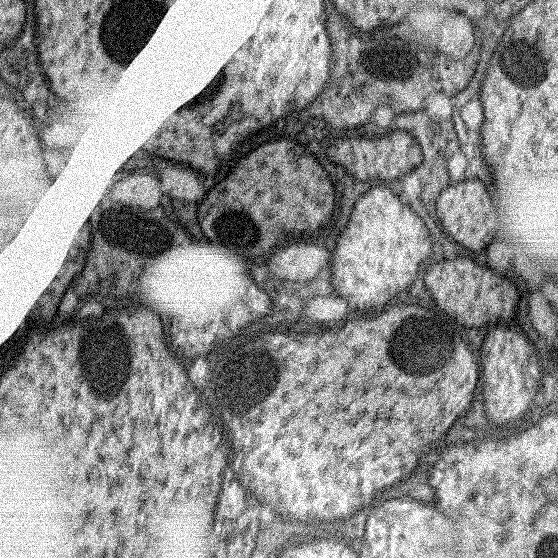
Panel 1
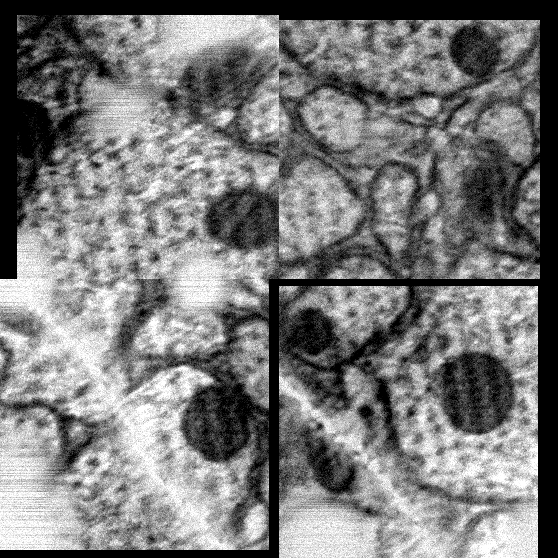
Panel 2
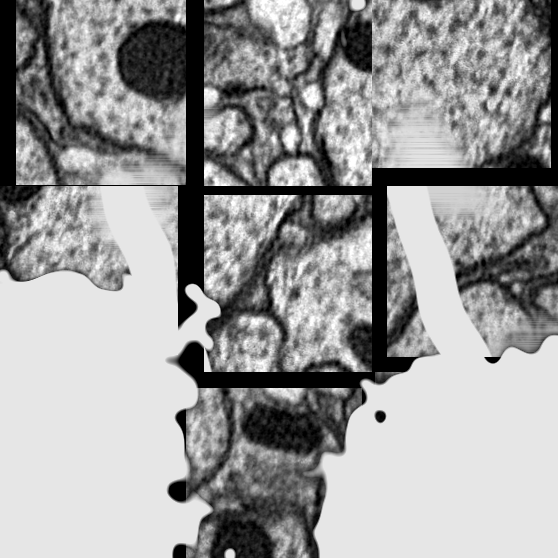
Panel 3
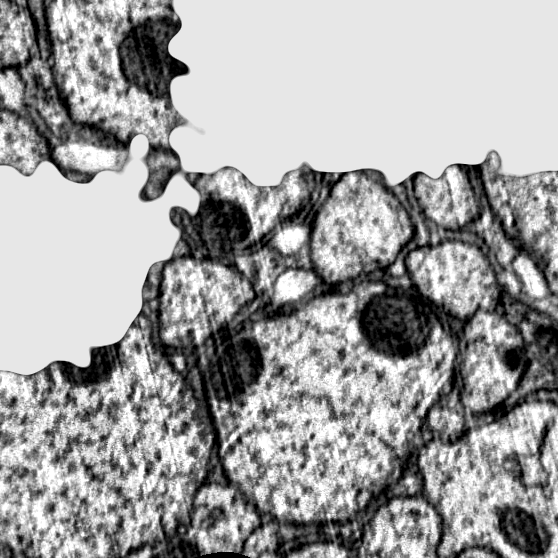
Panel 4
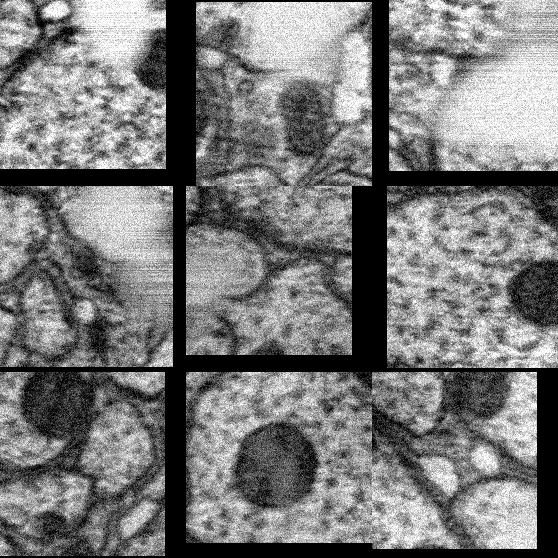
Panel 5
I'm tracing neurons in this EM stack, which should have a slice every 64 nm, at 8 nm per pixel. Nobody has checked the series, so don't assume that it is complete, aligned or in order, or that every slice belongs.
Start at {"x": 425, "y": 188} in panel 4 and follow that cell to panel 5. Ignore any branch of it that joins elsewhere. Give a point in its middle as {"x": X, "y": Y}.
{"x": 11, "y": 28}

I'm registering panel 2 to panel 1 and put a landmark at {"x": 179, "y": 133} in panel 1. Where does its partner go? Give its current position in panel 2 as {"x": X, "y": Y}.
{"x": 415, "y": 393}

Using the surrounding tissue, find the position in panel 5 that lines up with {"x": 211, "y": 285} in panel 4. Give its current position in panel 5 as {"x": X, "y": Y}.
{"x": 420, "y": 392}

